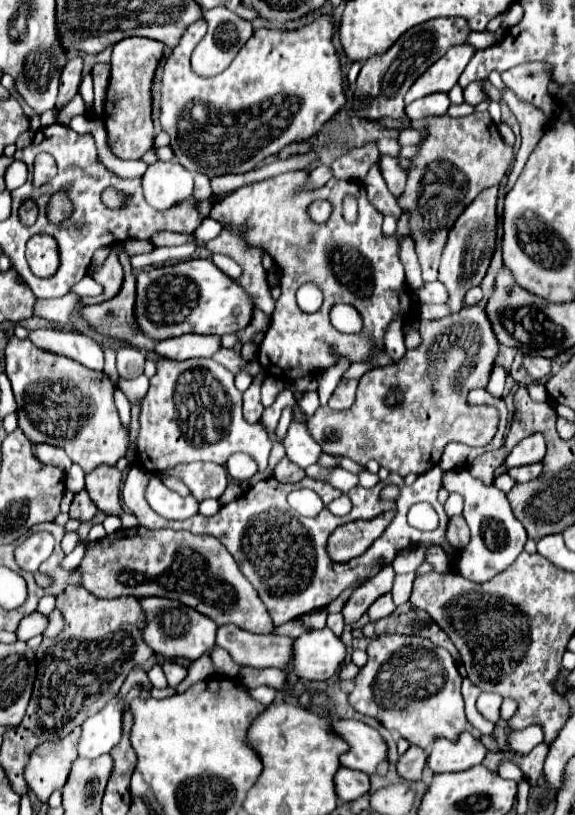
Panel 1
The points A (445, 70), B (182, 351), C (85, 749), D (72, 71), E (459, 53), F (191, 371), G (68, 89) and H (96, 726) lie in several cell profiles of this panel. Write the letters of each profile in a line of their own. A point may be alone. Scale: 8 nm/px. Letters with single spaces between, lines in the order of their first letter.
A E
B
C H
D G
F

